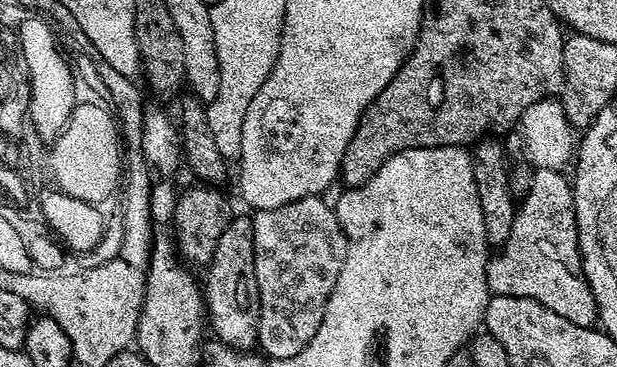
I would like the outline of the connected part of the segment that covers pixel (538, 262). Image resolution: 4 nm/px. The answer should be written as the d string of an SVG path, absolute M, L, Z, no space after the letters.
M533 170L530 190L516 207L507 242L490 257L490 295L530 298L580 326L598 325L595 296L581 273L581 244L577 241L573 184L560 170Z

